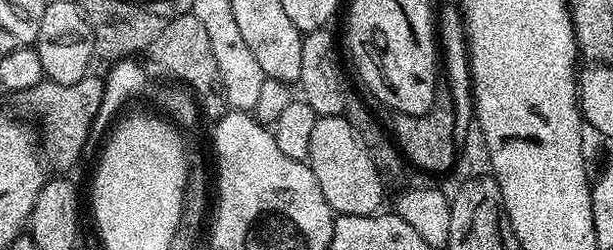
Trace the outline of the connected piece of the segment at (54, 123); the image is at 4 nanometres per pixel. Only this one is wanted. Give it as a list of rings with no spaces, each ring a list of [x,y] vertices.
[[[96,74],[87,75],[71,86],[43,79],[35,86],[31,86],[31,90],[20,93],[19,100],[22,106],[34,108],[41,115],[39,136],[43,141],[43,156],[52,167],[54,164],[57,168],[69,168],[80,158],[81,152],[86,151],[88,132],[103,100],[104,84],[104,79],[100,75],[97,77]]]

